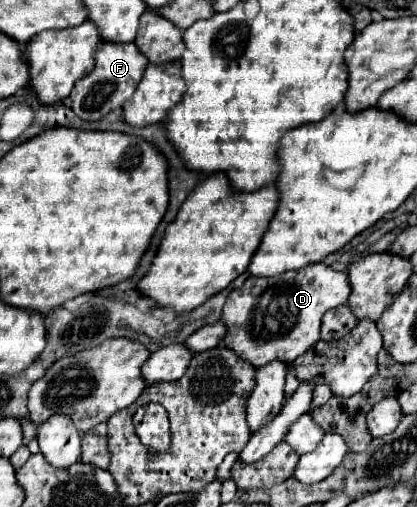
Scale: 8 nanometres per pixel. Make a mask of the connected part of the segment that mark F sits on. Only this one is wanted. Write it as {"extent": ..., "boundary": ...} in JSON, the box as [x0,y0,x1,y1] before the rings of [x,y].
{"extent":[70,43,148,121],"boundary":[[[102,43],[102,47],[98,47],[94,57],[96,57],[94,71],[82,77],[70,93],[72,109],[84,121],[98,121],[110,111],[122,107],[122,103],[134,95],[134,89],[138,87],[138,81],[142,81],[142,73],[148,67],[148,59],[134,43],[126,43],[126,45]]]}

